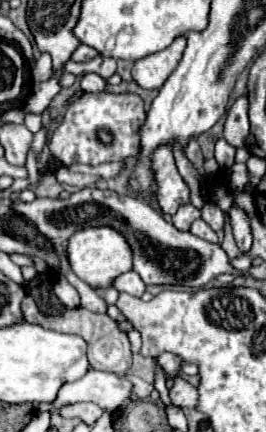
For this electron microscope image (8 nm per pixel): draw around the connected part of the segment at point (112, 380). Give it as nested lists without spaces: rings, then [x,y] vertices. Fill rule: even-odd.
[[[90,369],[82,379],[74,383],[66,383],[62,387],[56,399],[56,407],[78,403],[80,399],[88,399],[100,405],[104,413],[110,415],[122,409],[124,403],[130,401],[130,397],[132,397],[132,383],[126,377]]]

